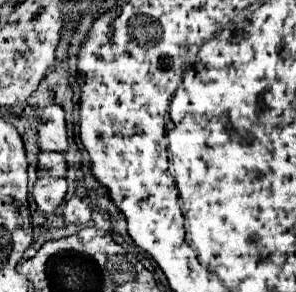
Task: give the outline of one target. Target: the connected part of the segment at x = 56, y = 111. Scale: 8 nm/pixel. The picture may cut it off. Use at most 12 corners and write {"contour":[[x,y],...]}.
{"contour":[[45,106],[39,118],[39,148],[67,150],[65,112]]}

